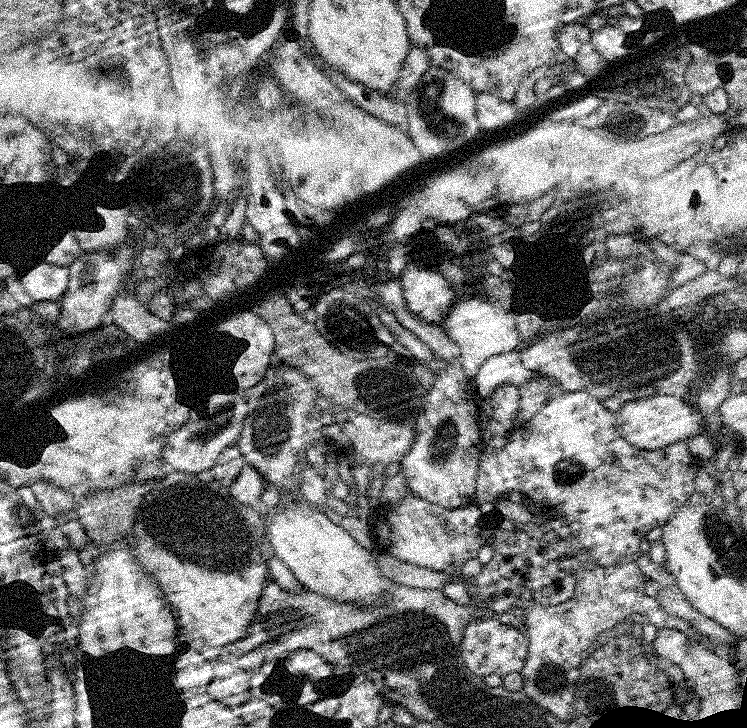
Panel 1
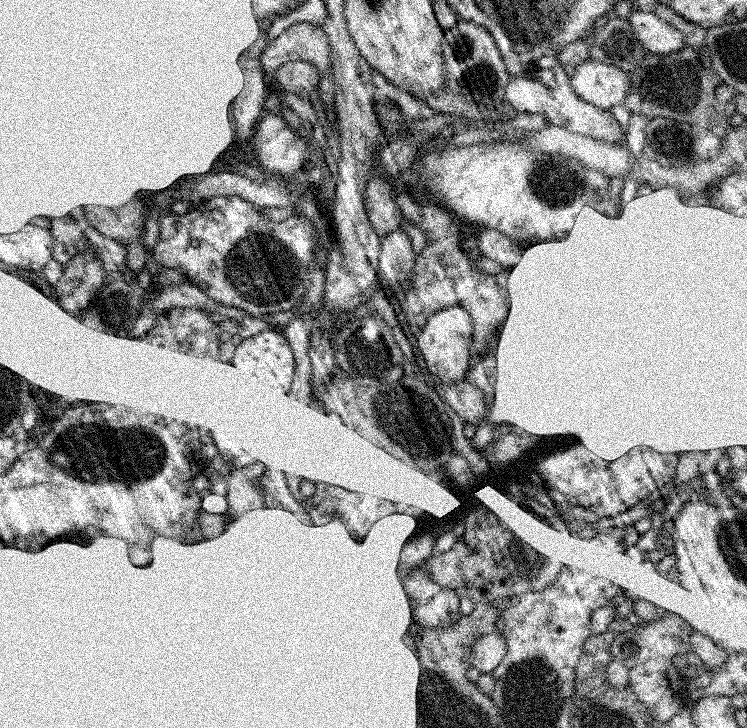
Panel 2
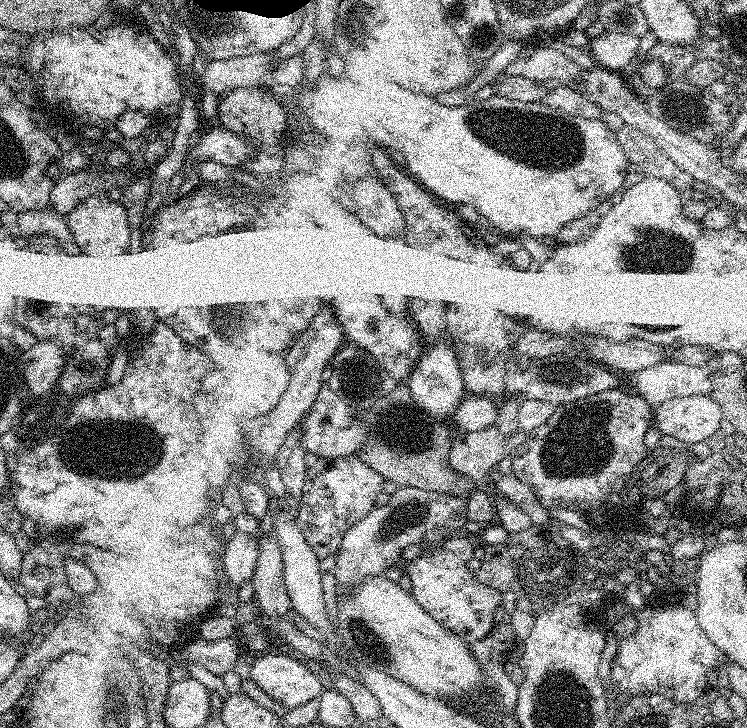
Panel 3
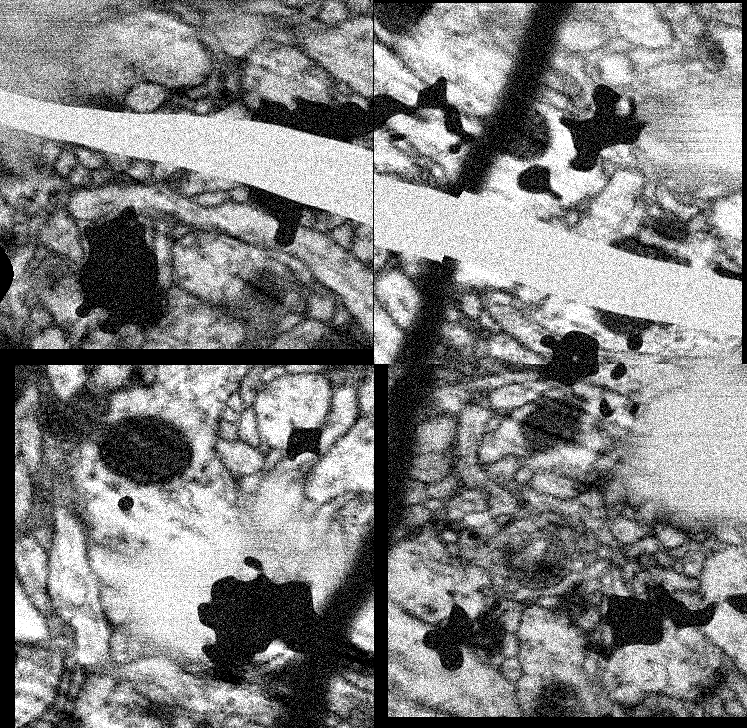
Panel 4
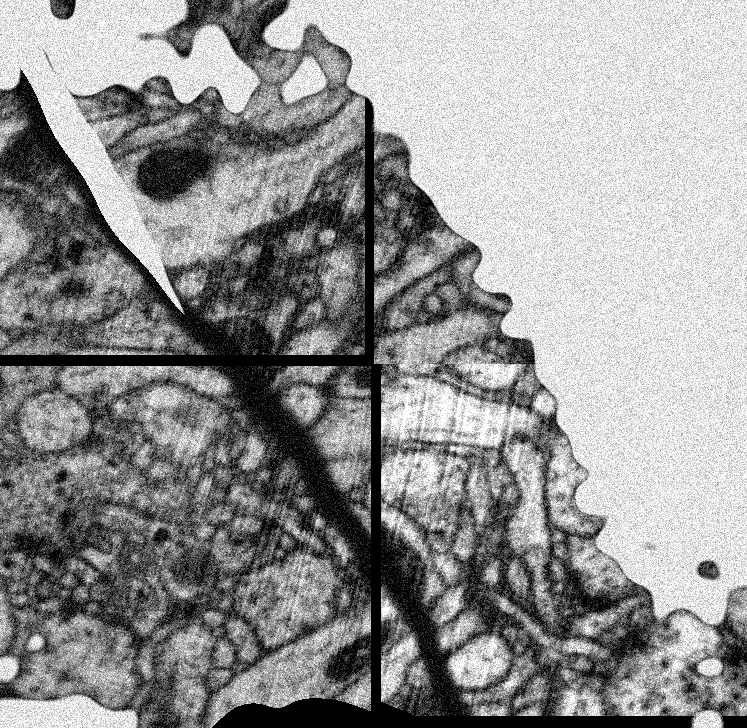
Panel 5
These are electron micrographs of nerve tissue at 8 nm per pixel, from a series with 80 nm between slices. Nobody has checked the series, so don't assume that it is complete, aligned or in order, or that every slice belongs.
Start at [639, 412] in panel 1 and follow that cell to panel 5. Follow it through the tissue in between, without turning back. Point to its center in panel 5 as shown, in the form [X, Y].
[51, 422]

